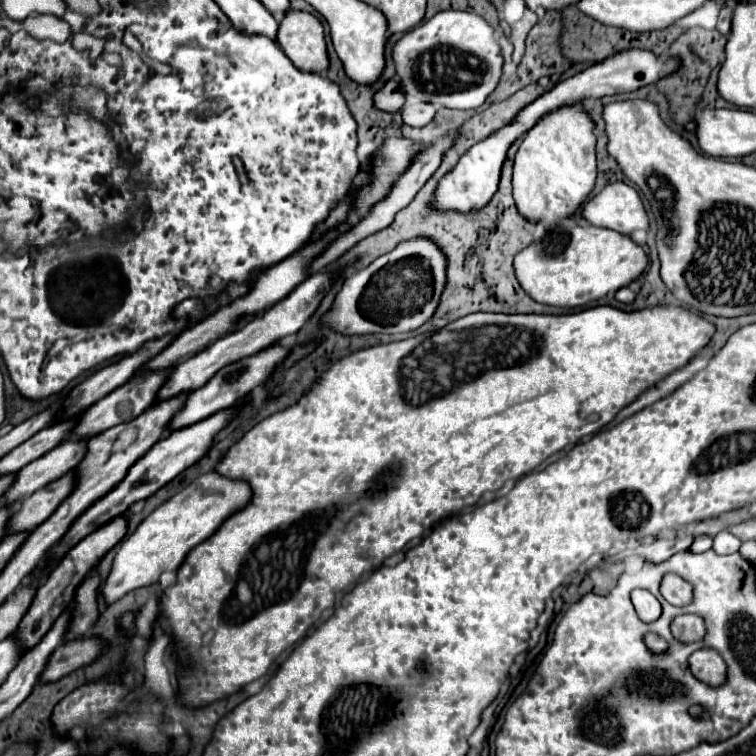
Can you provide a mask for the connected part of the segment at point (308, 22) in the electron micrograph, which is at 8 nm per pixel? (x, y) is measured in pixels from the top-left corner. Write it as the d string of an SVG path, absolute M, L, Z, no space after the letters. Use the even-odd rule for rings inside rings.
M288 9L286 17L280 19L276 43L298 69L312 73L324 73L328 69L324 27L314 15Z

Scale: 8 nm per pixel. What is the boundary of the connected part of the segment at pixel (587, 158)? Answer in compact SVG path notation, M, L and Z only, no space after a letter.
M582 103L564 105L544 119L540 119L530 131L524 133L524 141L514 161L514 199L518 211L538 223L552 225L562 217L570 217L576 207L588 197L596 181L596 137L594 121L590 119Z

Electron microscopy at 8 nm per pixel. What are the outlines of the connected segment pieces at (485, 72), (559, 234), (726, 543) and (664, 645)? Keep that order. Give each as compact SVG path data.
M450 9L404 33L392 47L392 61L404 97L448 109L478 109L496 89L504 59L492 27L482 17Z
M558 225L548 229L542 241L534 241L534 243L540 243L540 245L538 247L528 245L526 249L522 249L522 253L514 257L514 275L520 287L526 291L526 295L530 295L538 303L554 305L554 307L582 307L582 305L588 305L590 301L604 297L608 291L618 291L626 287L628 283L632 283L636 277L640 277L648 263L648 257L640 245L636 245L634 241L630 241L618 231L610 231L602 227L574 225L570 229L570 225Z
M724 531L714 537L714 545L712 545L712 549L718 555L730 555L730 553L738 551L738 547L740 547L740 539L734 537L732 533L724 533Z
M648 633L646 635L646 647L652 651L652 653L666 653L668 649L668 641L664 637L658 637L656 633Z

